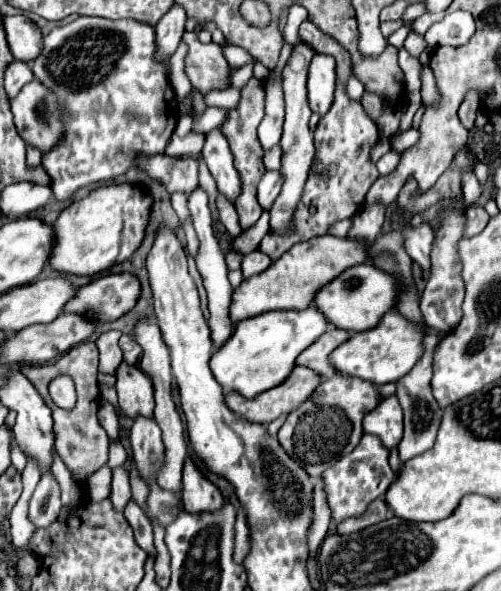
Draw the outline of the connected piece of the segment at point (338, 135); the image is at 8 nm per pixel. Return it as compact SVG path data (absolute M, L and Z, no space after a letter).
M304 21L300 25L300 37L306 41L314 51L332 55L336 59L336 93L334 103L330 111L318 121L318 127L314 131L314 145L316 145L316 157L304 187L304 195L298 203L298 209L294 213L296 231L290 237L278 237L278 235L266 235L260 241L260 251L264 251L272 261L280 259L292 245L300 241L308 241L310 237L326 235L328 229L342 219L352 217L360 207L366 203L366 193L372 187L372 183L380 177L374 161L370 159L370 151L376 147L380 135L376 123L366 115L364 107L358 101L350 101L344 93L346 81L352 75L352 63L350 53L340 47L332 37L320 33L310 21Z

